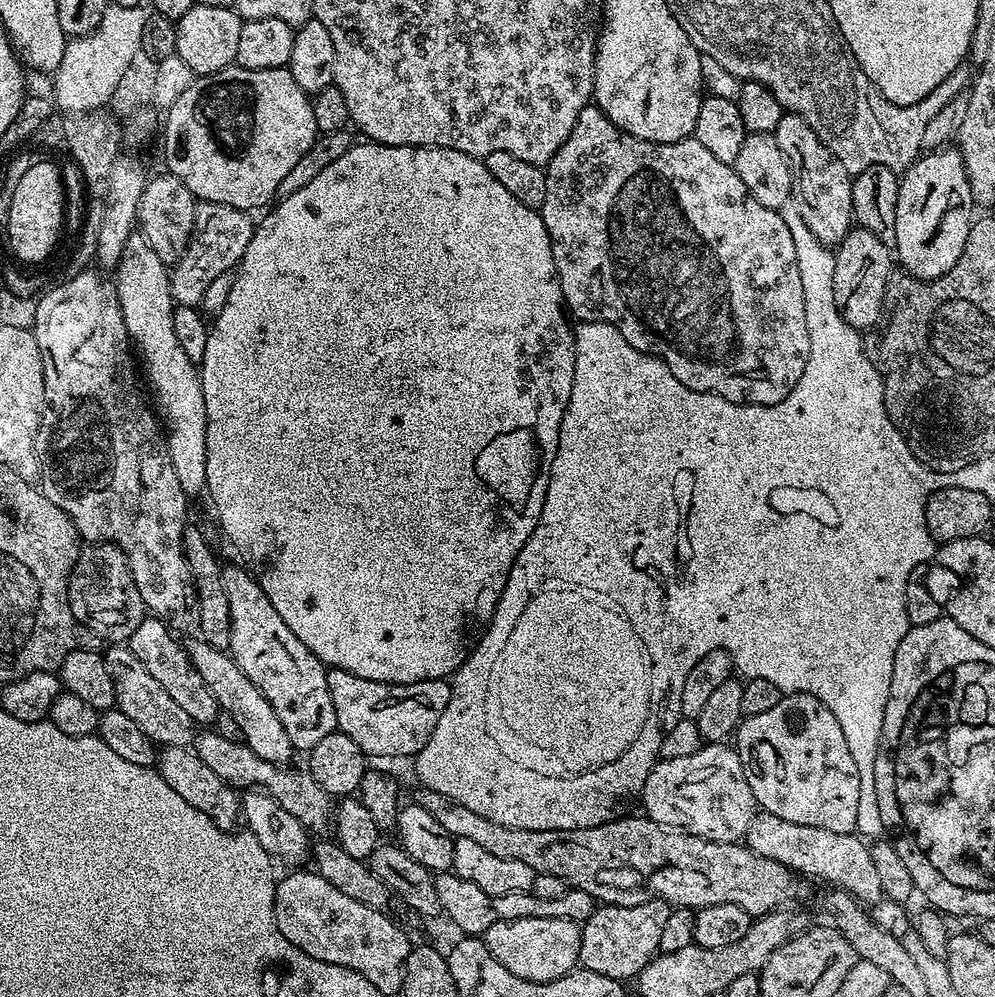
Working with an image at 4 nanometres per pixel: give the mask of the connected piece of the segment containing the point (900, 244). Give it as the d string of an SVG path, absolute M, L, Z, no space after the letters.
M949 146L939 150L928 150L917 156L916 161L908 167L907 172L900 176L900 189L898 190L898 214L894 218L894 234L896 242L894 245L894 256L898 261L899 267L907 272L909 276L914 276L918 280L937 280L942 274L946 274L946 270L950 270L950 266L954 266L954 262L958 262L958 258L962 258L962 250L966 250L966 238L972 229L972 221L974 213L971 212L974 208L972 199L972 191L970 190L970 182L966 174L966 166L962 154L955 147Z

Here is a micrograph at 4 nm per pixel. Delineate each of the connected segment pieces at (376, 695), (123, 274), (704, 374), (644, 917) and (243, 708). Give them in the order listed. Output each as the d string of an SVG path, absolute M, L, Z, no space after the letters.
M328 668L328 685L330 686L330 702L334 702L334 718L339 731L349 735L369 757L373 756L408 756L415 757L421 752L434 734L434 726L438 726L438 718L442 718L442 710L446 710L446 702L450 702L451 683L447 679L423 680L413 684L383 684L366 679L365 676L350 674L341 668Z
M139 230L133 231L126 242L126 248L122 250L120 263L114 269L118 302L122 306L128 339L138 353L143 375L144 372L148 375L148 384L152 387L153 398L156 399L154 408L164 431L164 440L168 444L170 462L174 465L178 486L182 486L185 496L195 498L208 486L206 402L202 398L200 369L197 364L190 362L190 358L186 358L186 353L182 346L178 346L178 337L174 334L174 301L169 275L169 265L164 264L162 258L154 254L154 250L150 250L150 242L146 242Z
M588 103L578 114L570 138L562 142L558 154L546 165L546 202L538 210L540 223L548 235L550 250L554 254L556 278L564 295L567 311L577 321L601 320L612 324L634 346L634 350L656 356L690 390L712 392L735 404L777 404L794 390L802 370L806 370L810 358L810 330L806 330L806 301L802 299L802 274L798 274L798 258L794 254L794 238L790 238L790 226L782 222L779 211L762 206L746 190L735 167L718 162L702 142L695 138L655 144L624 132L607 114Z
M659 898L642 902L642 906L597 907L590 918L583 921L580 930L580 964L586 970L594 970L594 974L606 974L611 980L631 981L660 952L662 929L671 913L672 908Z
M199 638L192 639L186 644L190 662L194 664L194 670L202 674L202 682L206 682L206 690L214 694L221 713L225 717L228 715L236 723L236 728L240 731L239 739L250 750L254 750L258 758L281 766L287 765L288 759L294 755L294 749L290 738L286 735L286 729L282 726L282 721L278 718L278 714L274 714L274 706L266 702L262 690L258 690L258 686L254 686L254 682L250 682L246 674L242 674L238 662L234 662L232 655L225 649L210 646Z

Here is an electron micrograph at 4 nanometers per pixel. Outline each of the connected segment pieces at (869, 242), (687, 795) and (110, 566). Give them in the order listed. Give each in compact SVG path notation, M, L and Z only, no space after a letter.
M853 227L846 238L835 249L834 302L844 313L846 322L857 330L875 329L884 315L884 295L888 289L888 278L894 271L894 256L882 238L874 238L870 230Z
M724 742L705 743L694 754L686 754L686 758L657 759L644 783L643 796L642 812L649 820L658 822L663 828L674 828L678 832L688 832L703 840L723 844L743 841L758 811L756 799L750 790L750 782L746 782L746 770L742 770L740 756L735 747Z
M92 542L81 549L68 583L68 601L77 623L86 625L95 637L110 640L112 644L125 643L148 612L124 552L107 542Z

